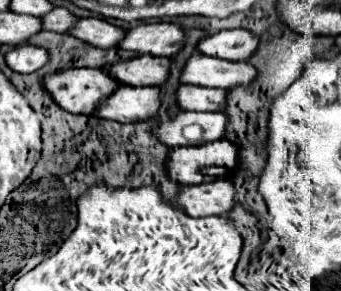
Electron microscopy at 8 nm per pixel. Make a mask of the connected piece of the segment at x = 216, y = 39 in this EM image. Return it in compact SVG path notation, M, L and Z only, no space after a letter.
M232 28L232 30L220 30L216 34L210 34L206 40L198 44L200 54L226 58L226 60L246 60L256 52L260 46L260 38L254 32L248 32L246 28Z

